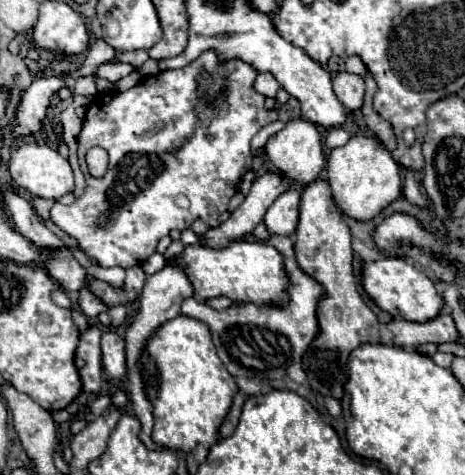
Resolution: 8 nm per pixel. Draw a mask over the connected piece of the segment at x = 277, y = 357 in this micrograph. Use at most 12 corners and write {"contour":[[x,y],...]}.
{"contour":[[293,235],[283,305],[233,303],[215,311],[189,297],[181,313],[211,327],[233,377],[271,379],[319,333],[319,281],[297,265]]}

